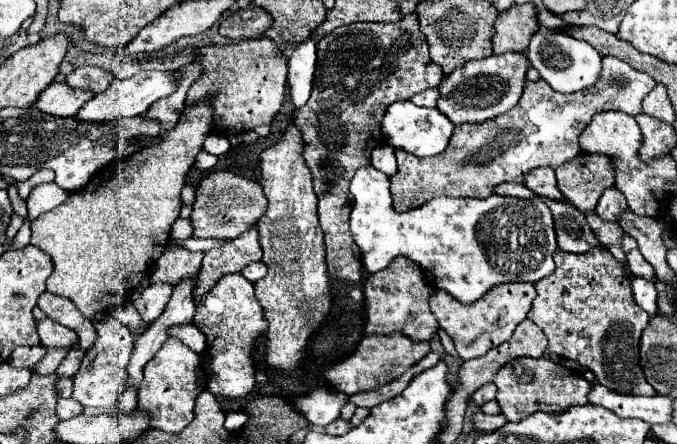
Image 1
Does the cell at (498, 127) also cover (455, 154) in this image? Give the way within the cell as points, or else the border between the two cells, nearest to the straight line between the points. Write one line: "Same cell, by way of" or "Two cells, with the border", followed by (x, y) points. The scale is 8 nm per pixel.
Same cell, by way of (475, 142)

